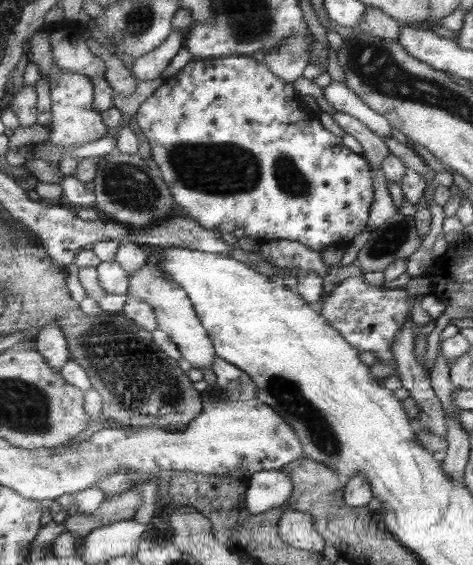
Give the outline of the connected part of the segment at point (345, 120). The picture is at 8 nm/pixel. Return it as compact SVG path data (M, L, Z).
M336 112L332 115L335 122L344 130L347 138L355 144L361 154L374 166L380 166L391 154L389 147L382 138L373 134L365 124L353 118L350 114Z

